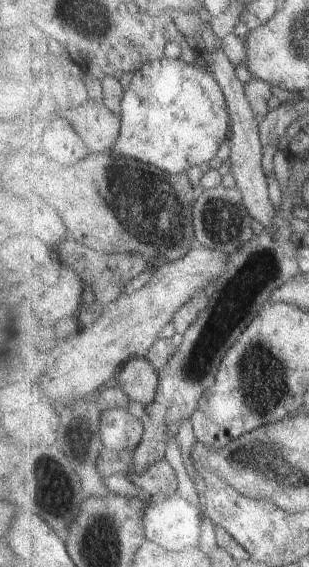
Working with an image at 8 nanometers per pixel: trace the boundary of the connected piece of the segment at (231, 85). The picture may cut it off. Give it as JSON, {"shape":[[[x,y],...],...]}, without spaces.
{"shape":[[[206,48],[206,55],[201,60],[209,64],[217,80],[225,88],[233,120],[231,131],[233,151],[229,161],[232,166],[231,172],[236,179],[236,185],[242,189],[244,203],[246,203],[246,207],[248,207],[253,217],[262,222],[265,229],[276,231],[276,206],[271,199],[270,185],[263,166],[265,145],[260,133],[261,122],[256,117],[250,101],[248,101],[246,81],[240,79],[237,65],[226,55],[223,48],[216,49],[216,51]]]}

